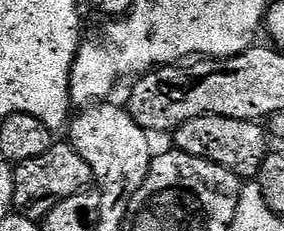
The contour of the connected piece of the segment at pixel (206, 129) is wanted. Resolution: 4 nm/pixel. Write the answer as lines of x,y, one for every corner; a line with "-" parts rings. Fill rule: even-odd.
204,115
203,117
195,117
177,128
172,132
171,139
173,139
172,146
185,155
217,163
238,177
246,177
245,175
253,177
256,176
267,154
266,135
266,130
257,121

